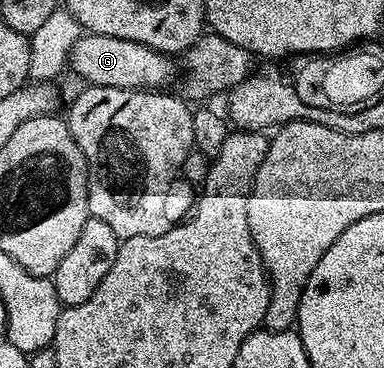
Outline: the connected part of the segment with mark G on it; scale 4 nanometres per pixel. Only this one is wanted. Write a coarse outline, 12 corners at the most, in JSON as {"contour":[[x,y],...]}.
{"contour":[[83,33],[69,67],[92,87],[159,89],[170,55]]}

